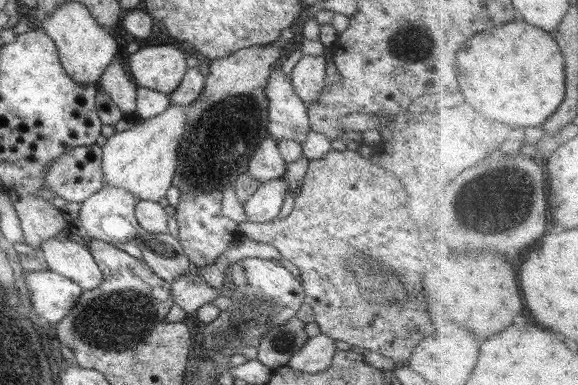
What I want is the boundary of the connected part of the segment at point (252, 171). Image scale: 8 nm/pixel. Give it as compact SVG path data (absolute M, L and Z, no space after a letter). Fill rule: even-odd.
M272 137L259 143L248 161L247 173L259 182L266 182L280 178L286 169L286 161L283 159L277 140Z

